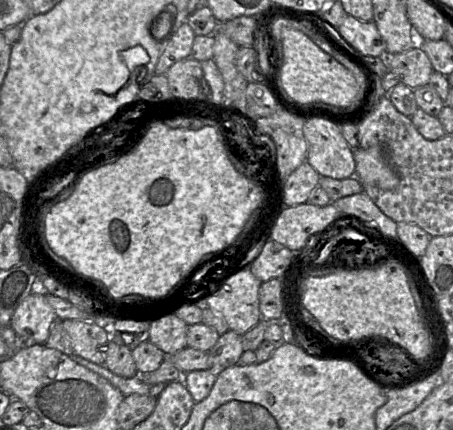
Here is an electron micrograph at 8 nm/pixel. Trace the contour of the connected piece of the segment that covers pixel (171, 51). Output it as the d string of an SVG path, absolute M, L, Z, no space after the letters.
M183 23L165 44L155 67L155 74L165 75L166 71L176 62L191 57L195 33L188 23Z

